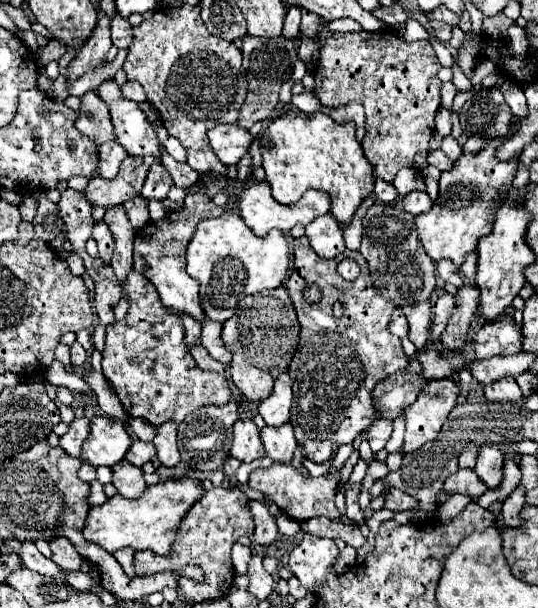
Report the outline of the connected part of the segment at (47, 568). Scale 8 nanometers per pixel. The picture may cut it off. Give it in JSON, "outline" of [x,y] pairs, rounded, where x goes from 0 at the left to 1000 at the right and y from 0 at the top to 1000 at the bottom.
{"outline":[[[43,890],[43,900],[39,900],[35,913],[39,913],[46,933],[54,933],[54,936],[61,936],[61,939],[69,939],[69,942],[91,946],[91,949],[99,949],[99,952],[106,952],[106,956],[113,956],[113,959],[125,959],[113,933],[110,933],[106,926],[99,926],[95,919],[80,916],[80,913],[69,906],[69,900],[65,900],[61,890]]]}

